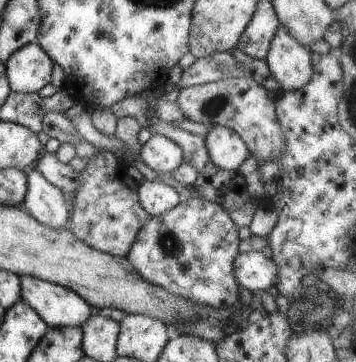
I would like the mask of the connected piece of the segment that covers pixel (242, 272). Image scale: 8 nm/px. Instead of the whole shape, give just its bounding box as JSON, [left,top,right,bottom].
[234,251,278,293]

